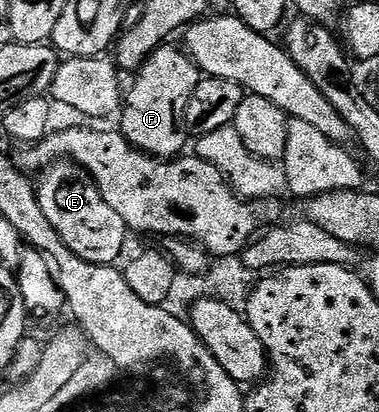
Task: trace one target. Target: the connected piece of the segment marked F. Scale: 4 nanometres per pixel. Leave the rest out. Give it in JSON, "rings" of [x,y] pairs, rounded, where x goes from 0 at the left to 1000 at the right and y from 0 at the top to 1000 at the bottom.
{"rings":[[[451,109],[414,114],[351,184],[354,204],[330,223],[317,262],[322,330],[351,357],[391,376],[470,381],[483,374],[493,320],[485,316],[491,257],[517,216],[528,175],[488,121]]]}

